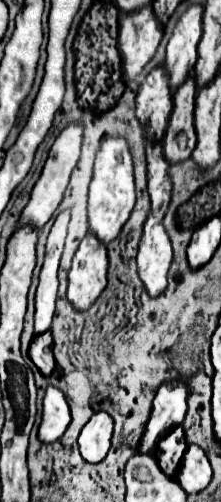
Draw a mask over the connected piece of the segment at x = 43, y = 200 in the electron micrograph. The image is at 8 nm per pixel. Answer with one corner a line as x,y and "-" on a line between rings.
74,121
70,123
68,127
64,127
60,131
60,135
56,137
50,153
48,153
48,161
44,165
44,171
38,179
38,183
34,185
32,189
32,195
30,195
30,203
26,205
26,209
22,211
20,215
20,223
32,223
36,227
44,227
44,223
52,217
52,213
58,209
60,201
62,201
62,195
64,195
64,189
68,185
68,179
70,179
70,173
72,169
76,167
78,159
80,159
80,147
82,147
82,133
84,133
84,127
80,121

